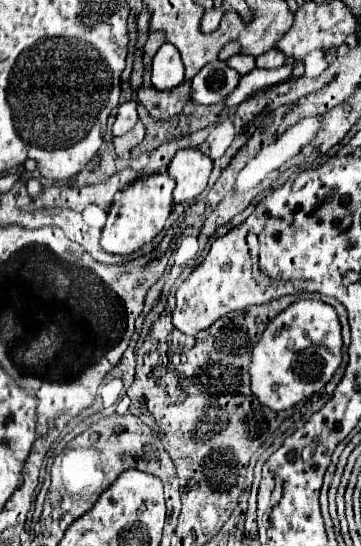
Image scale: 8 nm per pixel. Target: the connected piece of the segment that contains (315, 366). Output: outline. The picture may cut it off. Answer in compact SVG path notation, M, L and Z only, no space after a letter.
M310 298L296 300L290 308L286 308L280 316L276 316L268 324L260 342L252 350L250 378L252 378L254 396L270 410L288 410L296 406L314 392L320 392L330 382L330 378L334 376L334 372L342 362L342 346L344 342L342 342L340 320L336 316L336 310L322 300L310 300Z

